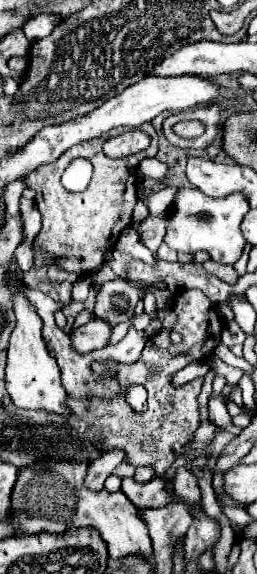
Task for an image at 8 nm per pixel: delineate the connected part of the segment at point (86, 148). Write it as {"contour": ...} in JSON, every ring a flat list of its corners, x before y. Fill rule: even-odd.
{"contour":[[105,136,75,144,55,164,37,168,23,178,23,182,35,190,35,204,43,216,41,232,35,238,35,244,39,246,39,252,35,252,35,268,55,266,63,272,87,276,105,262,105,254,115,246,121,232,133,224,131,214,137,204,135,162,139,164,145,154,141,152,113,160,103,154,103,140],[73,158,87,158,93,164,93,178,85,192,69,192,61,186,61,174]]}

